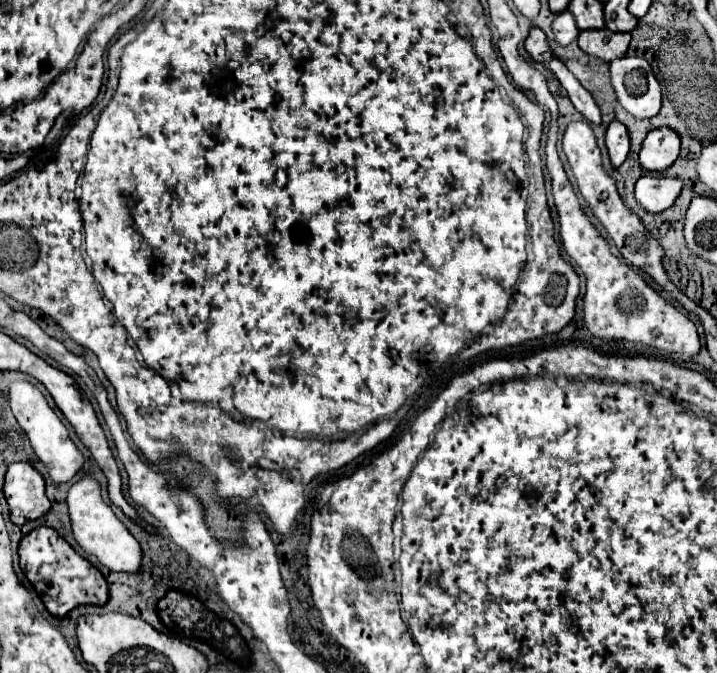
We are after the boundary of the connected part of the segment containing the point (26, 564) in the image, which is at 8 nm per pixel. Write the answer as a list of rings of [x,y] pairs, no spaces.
[[[36,527],[30,531],[20,541],[18,553],[24,575],[54,617],[64,617],[78,605],[104,605],[108,601],[108,585],[104,575],[92,563],[88,563],[88,559],[78,555],[54,529]]]

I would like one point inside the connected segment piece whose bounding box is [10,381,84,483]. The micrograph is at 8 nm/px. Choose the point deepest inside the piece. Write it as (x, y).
(49, 438)

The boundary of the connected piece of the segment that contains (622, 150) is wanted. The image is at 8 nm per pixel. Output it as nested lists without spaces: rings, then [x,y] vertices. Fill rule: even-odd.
[[[612,121],[608,125],[606,131],[606,147],[608,147],[608,155],[610,155],[610,163],[614,169],[618,169],[630,149],[630,141],[628,141],[628,131],[620,121]]]

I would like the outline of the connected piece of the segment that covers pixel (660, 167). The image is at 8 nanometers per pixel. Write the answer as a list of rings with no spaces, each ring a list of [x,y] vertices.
[[[664,127],[654,129],[646,135],[642,151],[640,151],[640,167],[644,171],[664,171],[668,169],[680,153],[680,137],[676,131]]]

